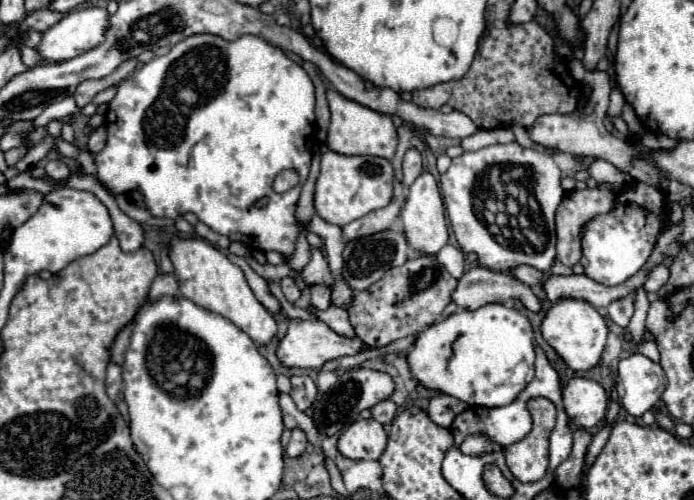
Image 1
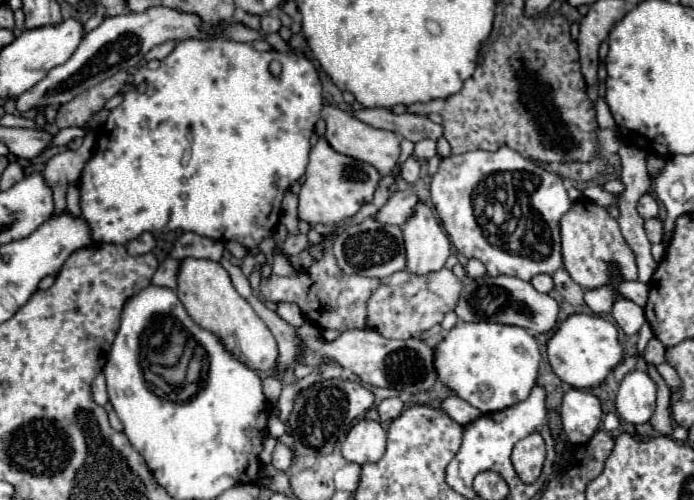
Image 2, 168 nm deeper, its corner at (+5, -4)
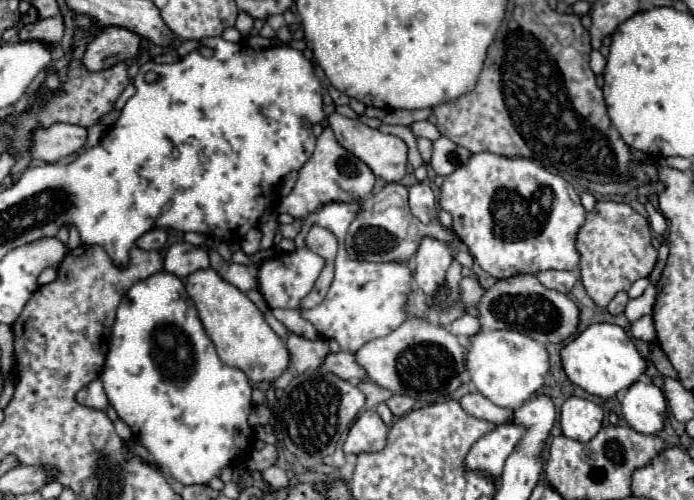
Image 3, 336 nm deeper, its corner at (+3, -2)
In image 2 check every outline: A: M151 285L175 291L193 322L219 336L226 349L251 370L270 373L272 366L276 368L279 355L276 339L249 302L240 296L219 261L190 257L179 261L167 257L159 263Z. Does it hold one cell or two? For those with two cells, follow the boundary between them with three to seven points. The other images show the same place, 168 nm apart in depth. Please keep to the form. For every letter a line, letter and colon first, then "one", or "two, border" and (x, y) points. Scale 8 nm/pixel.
A: two, border (180, 261), (176, 271), (175, 291)

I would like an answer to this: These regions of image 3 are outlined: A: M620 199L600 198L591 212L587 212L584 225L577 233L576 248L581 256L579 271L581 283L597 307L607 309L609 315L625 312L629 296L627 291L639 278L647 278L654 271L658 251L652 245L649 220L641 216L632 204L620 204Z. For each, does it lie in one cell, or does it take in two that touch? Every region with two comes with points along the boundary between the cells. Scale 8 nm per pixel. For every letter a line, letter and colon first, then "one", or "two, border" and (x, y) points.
A: two, border (626, 292), (620, 291), (607, 304), (607, 308)

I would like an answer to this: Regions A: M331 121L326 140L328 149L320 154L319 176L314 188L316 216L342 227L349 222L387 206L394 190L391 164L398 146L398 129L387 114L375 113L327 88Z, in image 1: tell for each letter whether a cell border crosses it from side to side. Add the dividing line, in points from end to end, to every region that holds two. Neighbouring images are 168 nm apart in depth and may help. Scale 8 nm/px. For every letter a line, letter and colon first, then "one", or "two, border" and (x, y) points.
A: two, border (329, 149), (347, 155), (368, 154), (390, 160)

